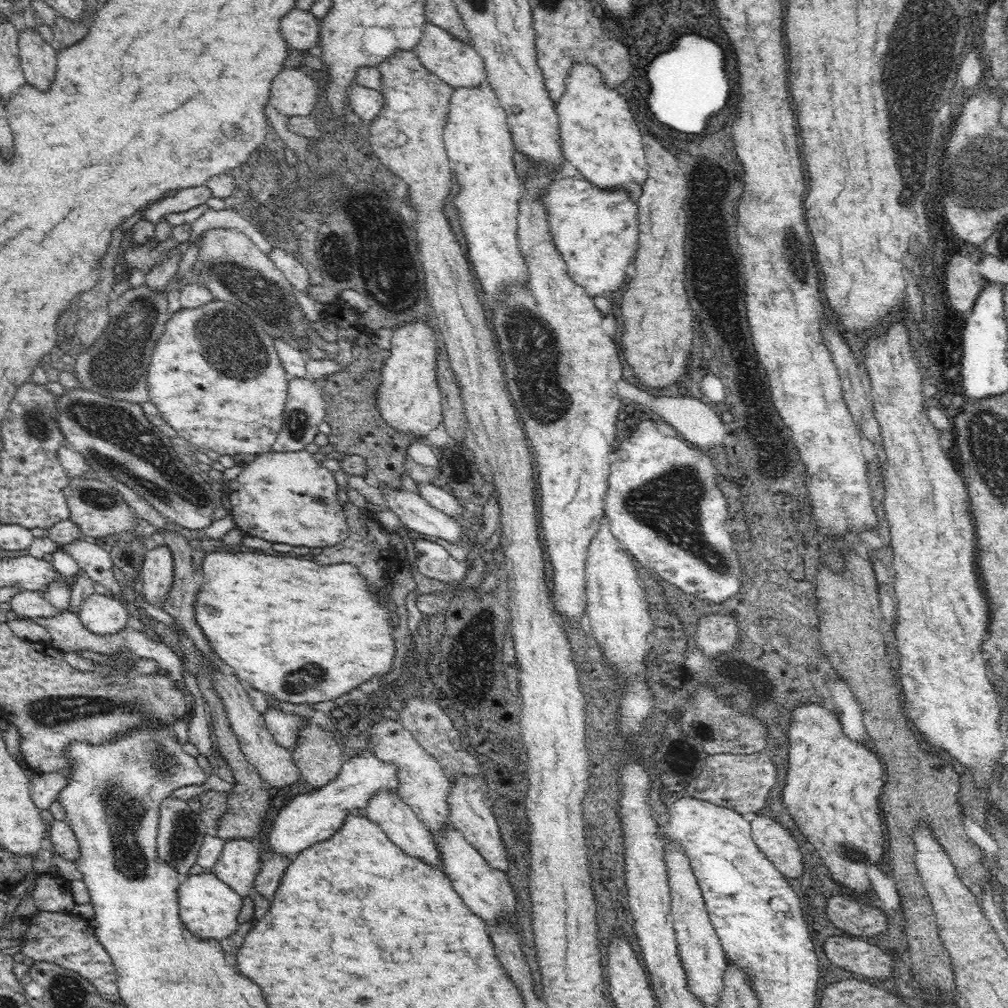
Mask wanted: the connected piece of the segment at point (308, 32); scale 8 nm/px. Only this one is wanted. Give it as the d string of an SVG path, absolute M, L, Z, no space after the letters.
M292 10L286 18L282 18L284 38L296 50L316 50L320 40L320 22L321 19L310 14L310 11Z

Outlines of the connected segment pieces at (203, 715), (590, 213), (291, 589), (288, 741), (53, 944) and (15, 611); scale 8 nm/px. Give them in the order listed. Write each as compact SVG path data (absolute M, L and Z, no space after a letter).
M188 676L186 685L192 690L194 696L194 714L187 720L190 735L190 744L194 744L205 757L212 756L212 738L210 737L210 722L206 709L206 699L202 695L198 695L198 686L193 677Z
M558 178L544 192L544 205L550 234L562 258L566 258L568 274L590 297L603 292L621 290L629 278L634 252L638 250L638 208L624 190L598 190L586 179Z
M213 551L205 556L202 572L204 584L196 596L195 618L210 640L211 650L234 668L235 677L243 684L279 701L315 704L334 700L372 676L390 672L395 647L388 609L374 600L353 563L320 566L288 556Z
M268 709L263 713L263 717L278 746L283 746L288 750L292 750L296 746L300 726L304 726L308 722L308 719L300 717L300 715L290 715L280 710L276 711L276 709Z
M40 911L31 914L24 918L24 935L21 940L21 952L32 958L36 962L51 962L57 963L64 969L73 970L78 973L82 978L93 983L97 987L98 994L104 998L118 997L118 1001L121 1000L117 987L117 977L114 963L111 961L111 956L106 952L106 949L100 944L100 941L96 938L94 923L82 919L76 914L64 914L59 912L46 912Z
M21 590L10 601L11 616L17 618L53 618L61 612L42 597L41 591Z

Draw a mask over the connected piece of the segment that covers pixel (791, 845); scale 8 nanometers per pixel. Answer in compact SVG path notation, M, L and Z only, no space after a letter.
M758 816L750 823L753 841L786 880L802 876L802 854L790 832L768 816Z

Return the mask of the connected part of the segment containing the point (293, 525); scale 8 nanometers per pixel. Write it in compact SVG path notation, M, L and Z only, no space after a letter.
M274 450L249 454L240 458L238 478L228 482L222 492L230 496L230 518L234 518L237 529L245 535L256 535L272 544L307 546L312 550L337 545L346 540L349 526L343 506L338 502L336 492L340 486L330 470L320 466L306 450L279 453Z

